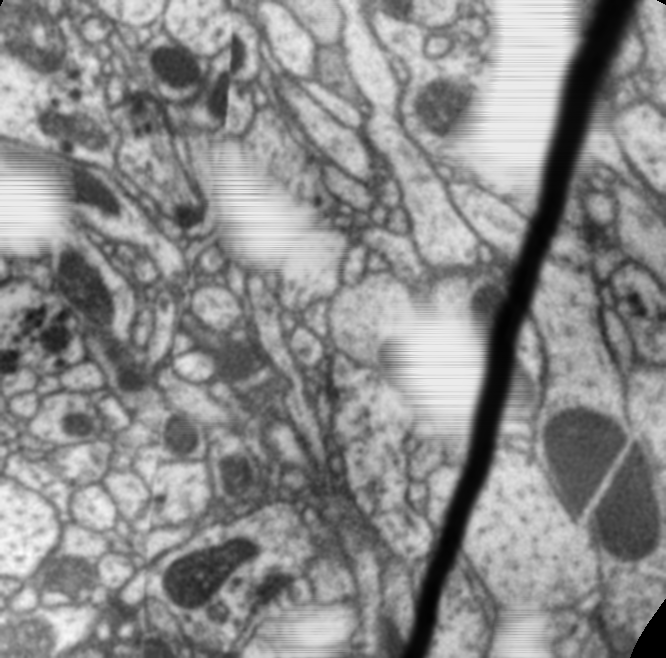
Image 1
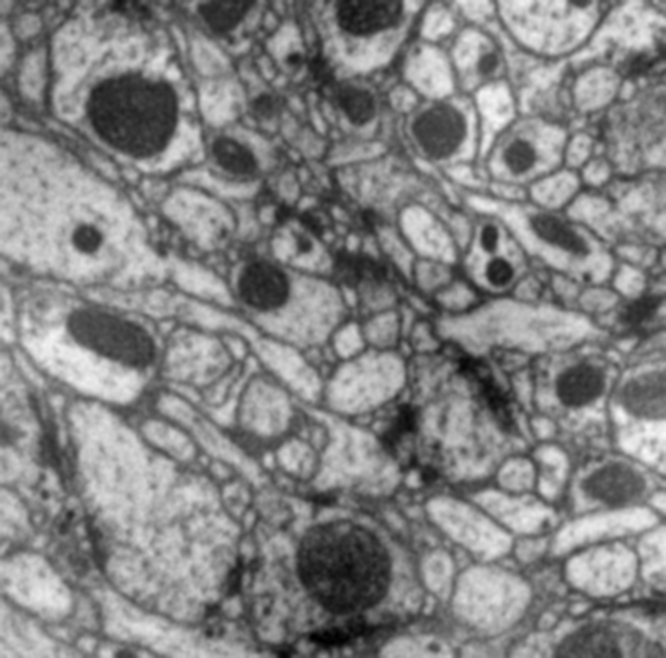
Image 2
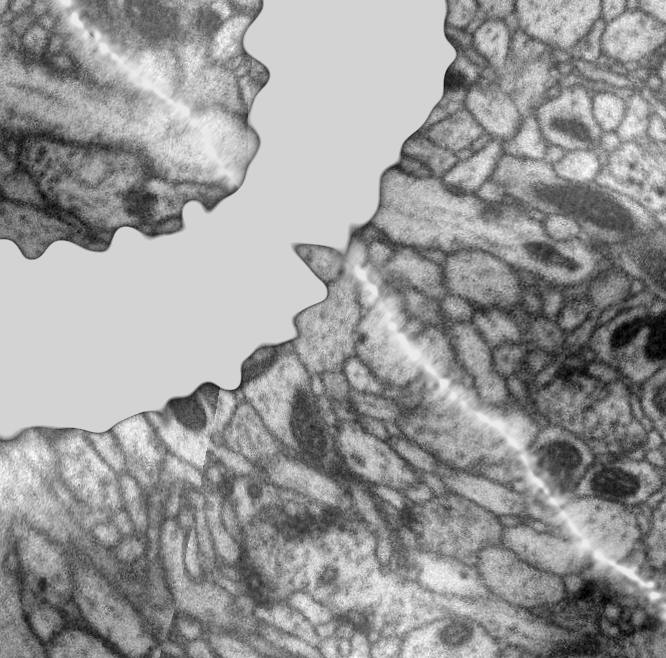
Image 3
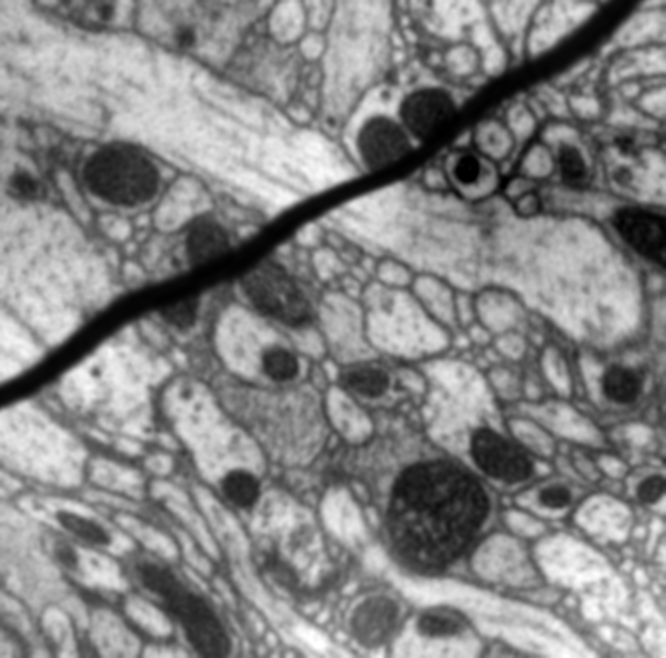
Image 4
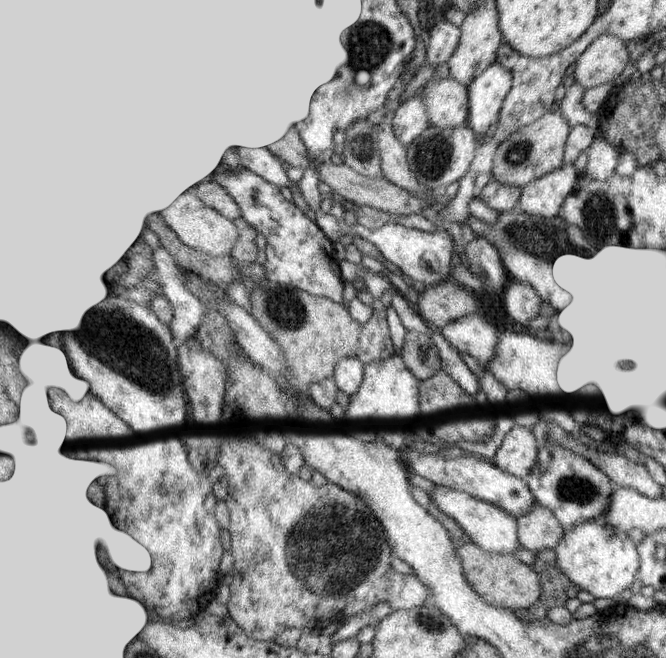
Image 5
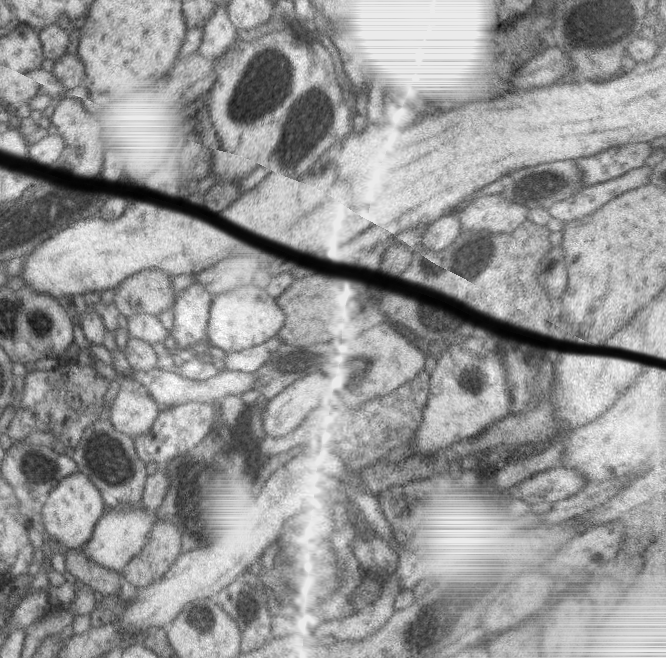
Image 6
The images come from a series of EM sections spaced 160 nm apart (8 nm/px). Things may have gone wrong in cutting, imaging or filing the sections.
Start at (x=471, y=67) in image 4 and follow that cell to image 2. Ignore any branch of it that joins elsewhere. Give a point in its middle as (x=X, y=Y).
(x=436, y=23)

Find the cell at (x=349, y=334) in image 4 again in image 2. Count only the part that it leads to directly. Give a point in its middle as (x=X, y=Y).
(x=306, y=309)

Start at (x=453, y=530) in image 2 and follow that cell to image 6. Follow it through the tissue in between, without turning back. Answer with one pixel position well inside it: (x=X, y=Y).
(x=115, y=538)

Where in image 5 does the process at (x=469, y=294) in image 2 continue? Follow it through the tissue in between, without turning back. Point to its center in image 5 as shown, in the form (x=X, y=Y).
(x=475, y=336)

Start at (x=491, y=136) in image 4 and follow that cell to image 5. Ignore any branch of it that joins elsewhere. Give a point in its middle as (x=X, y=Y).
(x=449, y=105)

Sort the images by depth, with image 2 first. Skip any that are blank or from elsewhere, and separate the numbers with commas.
2, 5, 1, 3, 6, 4

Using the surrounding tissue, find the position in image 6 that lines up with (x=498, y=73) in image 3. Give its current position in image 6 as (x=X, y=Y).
(x=198, y=98)

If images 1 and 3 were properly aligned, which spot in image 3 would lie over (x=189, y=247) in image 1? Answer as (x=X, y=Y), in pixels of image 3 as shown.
(x=530, y=347)

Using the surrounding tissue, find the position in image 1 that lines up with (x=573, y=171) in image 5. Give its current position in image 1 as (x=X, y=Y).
(x=53, y=384)

